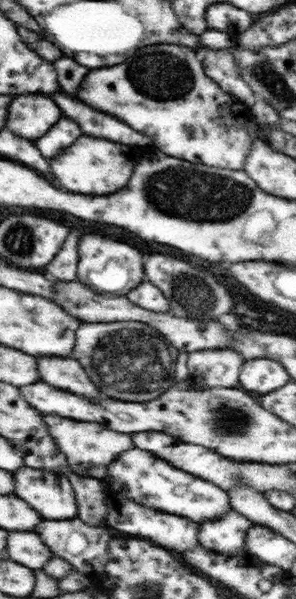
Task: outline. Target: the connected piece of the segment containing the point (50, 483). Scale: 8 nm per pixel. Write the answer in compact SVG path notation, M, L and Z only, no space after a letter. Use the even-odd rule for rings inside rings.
M42 468L18 469L16 494L30 502L48 520L72 520L80 514L75 485L69 474L58 476Z

